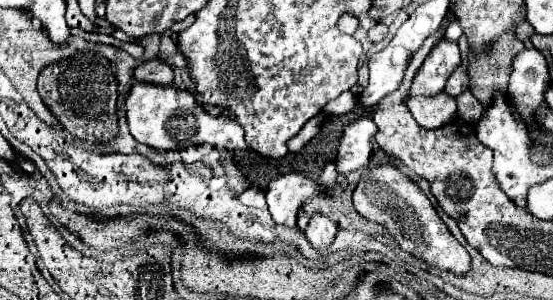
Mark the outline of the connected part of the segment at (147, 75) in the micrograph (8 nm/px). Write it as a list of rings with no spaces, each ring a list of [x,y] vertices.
[[[149,59],[135,69],[133,79],[139,83],[151,83],[151,85],[171,85],[173,69],[161,59]]]

